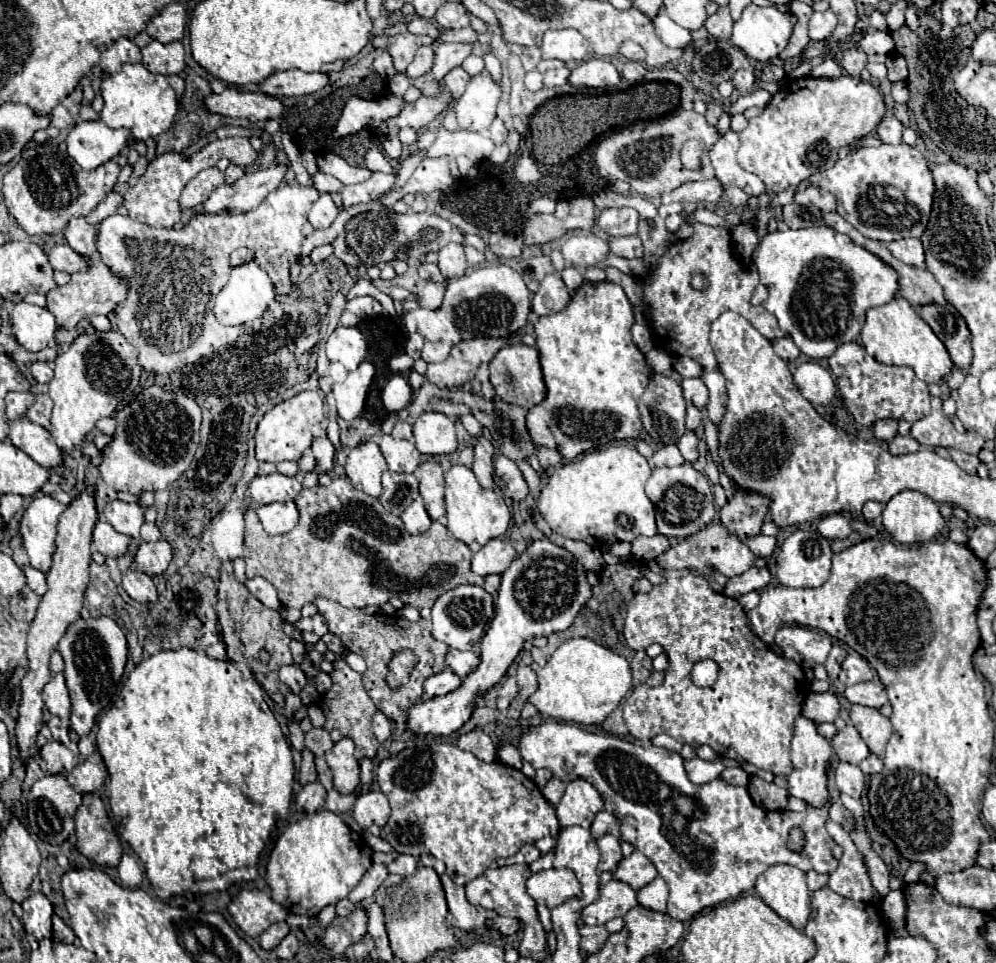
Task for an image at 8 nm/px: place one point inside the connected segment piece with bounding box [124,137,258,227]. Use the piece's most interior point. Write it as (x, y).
(153, 200)

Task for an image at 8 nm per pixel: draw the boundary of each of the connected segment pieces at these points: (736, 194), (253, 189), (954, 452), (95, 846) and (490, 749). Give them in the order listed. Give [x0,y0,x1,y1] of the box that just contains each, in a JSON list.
[[724,187,748,209],[204,163,286,213],[948,449,980,475],[74,793,122,867],[458,729,496,763]]

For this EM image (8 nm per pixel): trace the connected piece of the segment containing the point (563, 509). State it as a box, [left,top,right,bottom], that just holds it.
[538,443,658,547]

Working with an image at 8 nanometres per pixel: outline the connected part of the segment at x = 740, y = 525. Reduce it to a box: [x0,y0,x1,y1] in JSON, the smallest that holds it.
[720,491,768,539]

